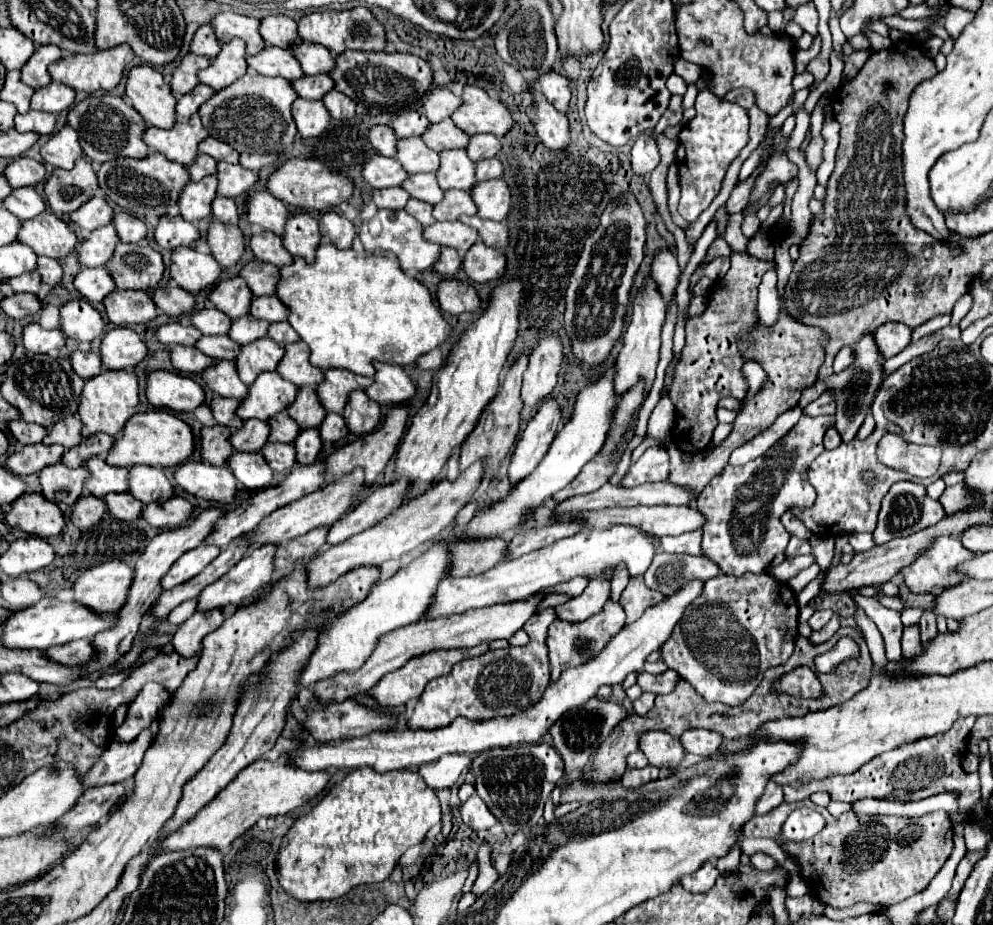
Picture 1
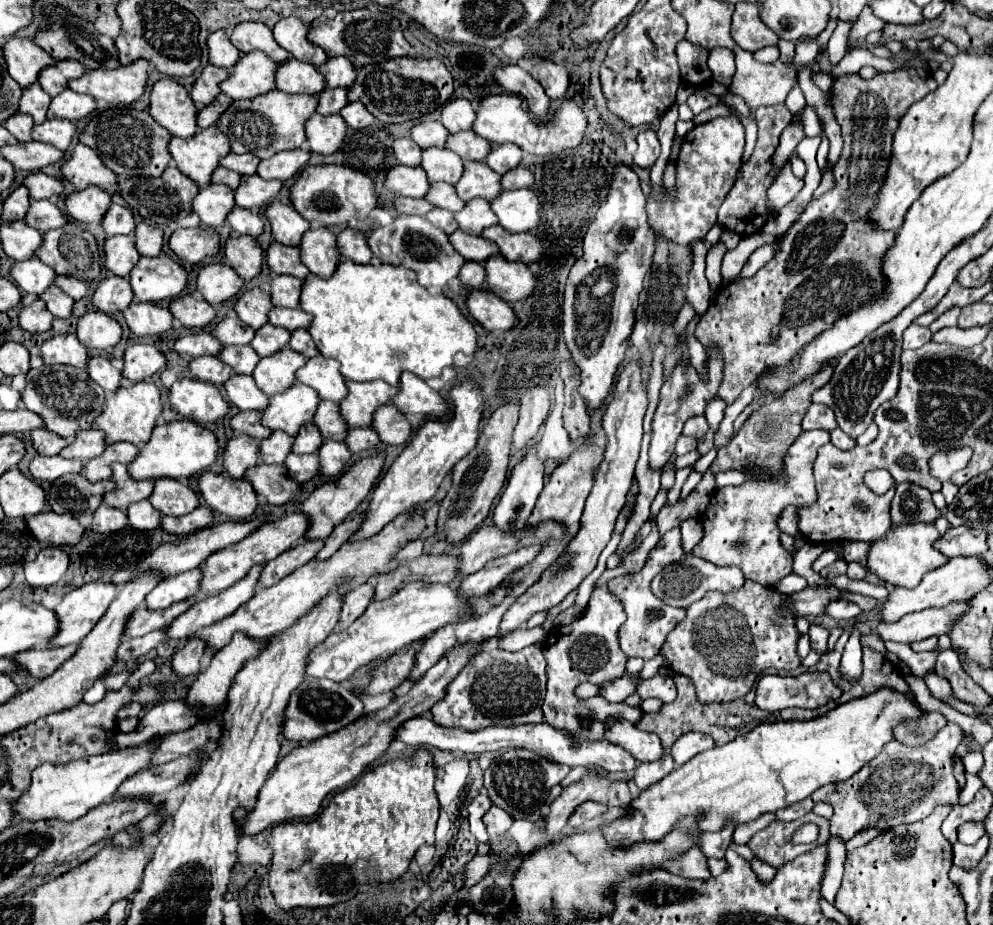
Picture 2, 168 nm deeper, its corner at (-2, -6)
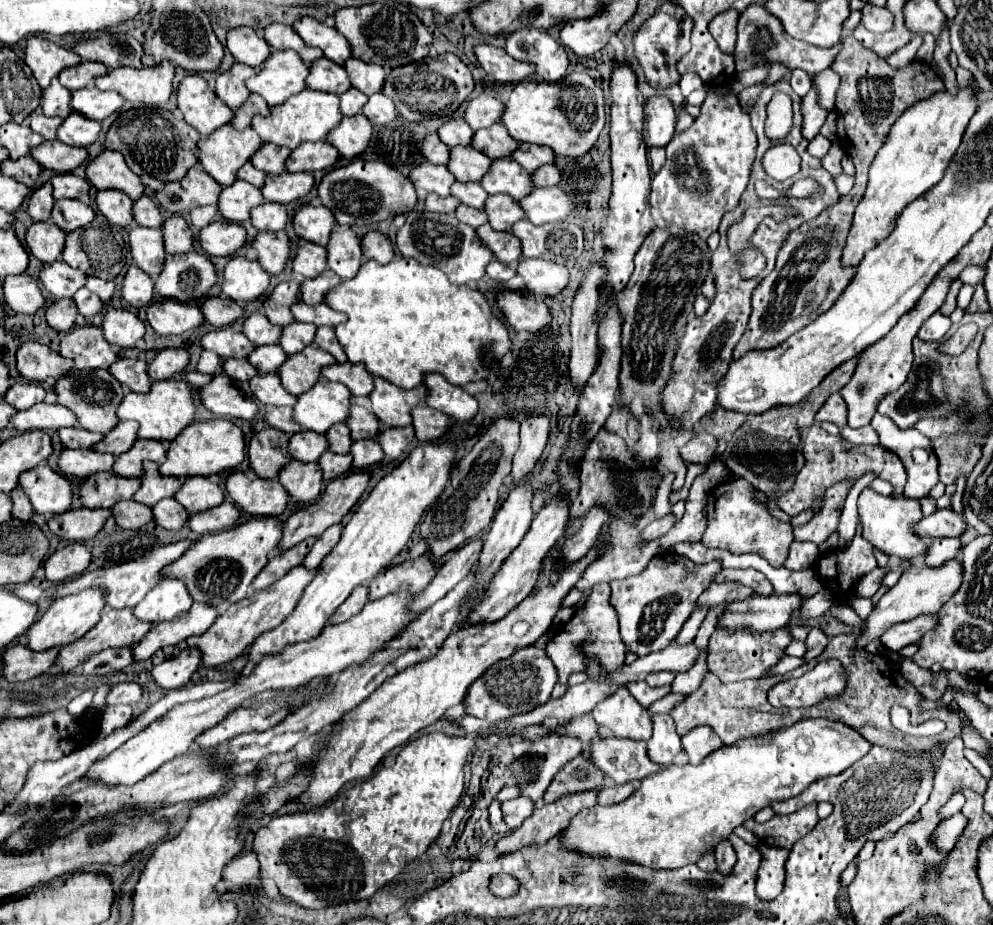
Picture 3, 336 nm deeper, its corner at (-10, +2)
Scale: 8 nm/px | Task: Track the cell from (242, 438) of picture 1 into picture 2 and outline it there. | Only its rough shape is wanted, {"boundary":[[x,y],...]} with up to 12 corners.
{"boundary":[[274,432],[260,444],[264,464],[284,464],[294,438]]}

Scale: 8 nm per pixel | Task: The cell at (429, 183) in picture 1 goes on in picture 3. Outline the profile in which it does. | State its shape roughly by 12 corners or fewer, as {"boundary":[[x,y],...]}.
{"boundary":[[452,184],[452,196],[478,210],[488,198],[480,184]]}

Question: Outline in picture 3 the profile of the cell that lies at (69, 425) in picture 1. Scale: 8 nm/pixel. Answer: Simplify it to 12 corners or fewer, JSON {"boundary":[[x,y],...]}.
{"boundary":[[118,422],[96,452],[118,456],[134,444],[136,422]]}

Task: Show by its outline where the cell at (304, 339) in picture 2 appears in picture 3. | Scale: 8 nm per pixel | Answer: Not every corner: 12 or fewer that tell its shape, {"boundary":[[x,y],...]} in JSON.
{"boundary":[[318,326],[314,344],[336,362],[348,360],[334,328]]}

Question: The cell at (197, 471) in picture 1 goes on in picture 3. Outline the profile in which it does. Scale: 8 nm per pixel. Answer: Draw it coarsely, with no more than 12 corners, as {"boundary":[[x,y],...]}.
{"boundary":[[226,476],[226,492],[252,516],[278,516],[288,492],[278,480]]}

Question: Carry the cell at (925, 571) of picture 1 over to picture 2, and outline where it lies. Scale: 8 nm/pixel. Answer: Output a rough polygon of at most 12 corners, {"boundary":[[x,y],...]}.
{"boundary":[[934,524],[892,526],[870,544],[868,570],[914,588],[948,562]]}

